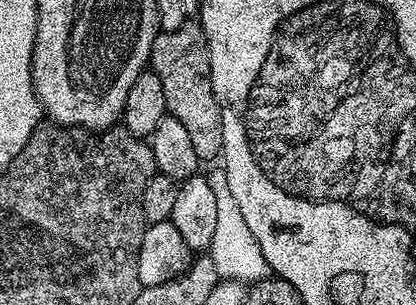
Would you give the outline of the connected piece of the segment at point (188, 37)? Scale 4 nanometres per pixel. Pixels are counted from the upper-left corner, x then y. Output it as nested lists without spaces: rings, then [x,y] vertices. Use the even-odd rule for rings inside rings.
[[[186,22],[178,30],[157,32],[150,57],[151,71],[156,72],[166,94],[167,115],[178,118],[194,145],[202,162],[208,162],[224,151],[222,142],[222,114],[214,94],[210,74],[210,50],[204,28],[198,22]]]

